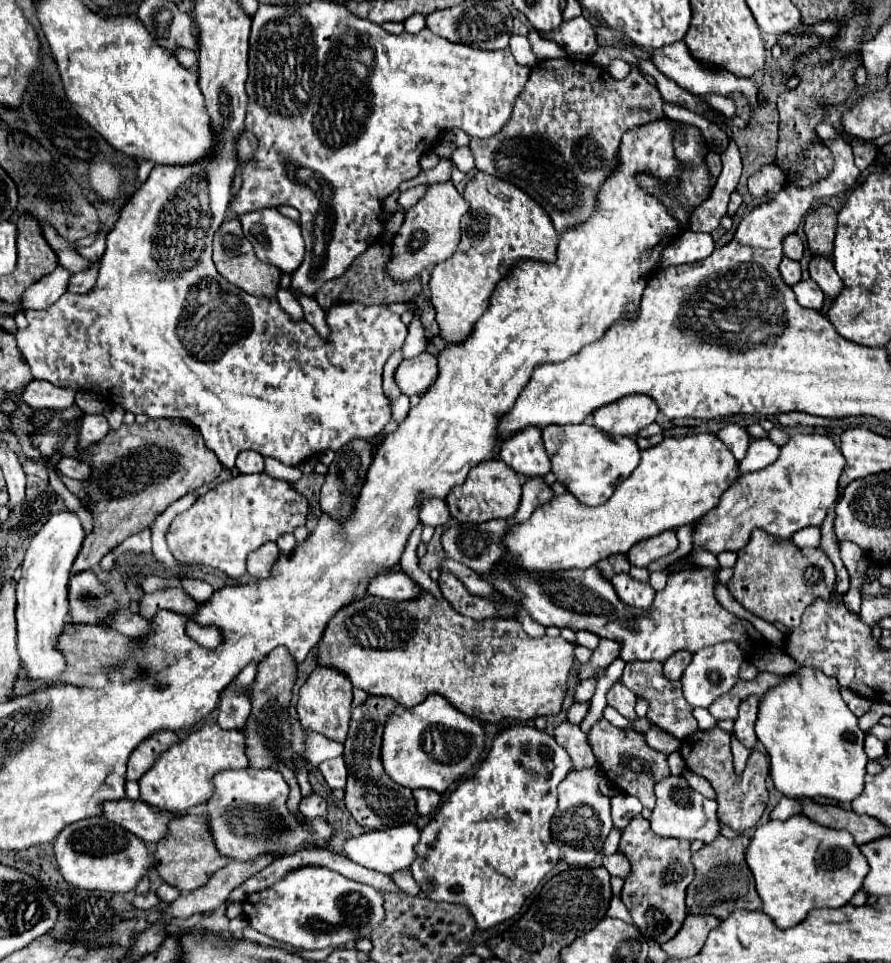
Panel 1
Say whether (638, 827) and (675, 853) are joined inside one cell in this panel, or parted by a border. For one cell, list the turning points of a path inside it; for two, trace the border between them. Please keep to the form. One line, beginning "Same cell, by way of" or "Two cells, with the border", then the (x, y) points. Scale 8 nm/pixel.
Same cell, by way of (640, 838)

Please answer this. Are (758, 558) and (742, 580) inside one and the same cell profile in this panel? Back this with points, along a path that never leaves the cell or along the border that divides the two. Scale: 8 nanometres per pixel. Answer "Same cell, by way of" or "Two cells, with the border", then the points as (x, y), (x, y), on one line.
Same cell, by way of (751, 569)

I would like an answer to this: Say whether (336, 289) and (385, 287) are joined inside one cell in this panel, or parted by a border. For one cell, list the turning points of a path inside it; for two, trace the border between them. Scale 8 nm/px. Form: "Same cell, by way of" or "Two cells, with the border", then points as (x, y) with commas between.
Same cell, by way of (361, 287)

